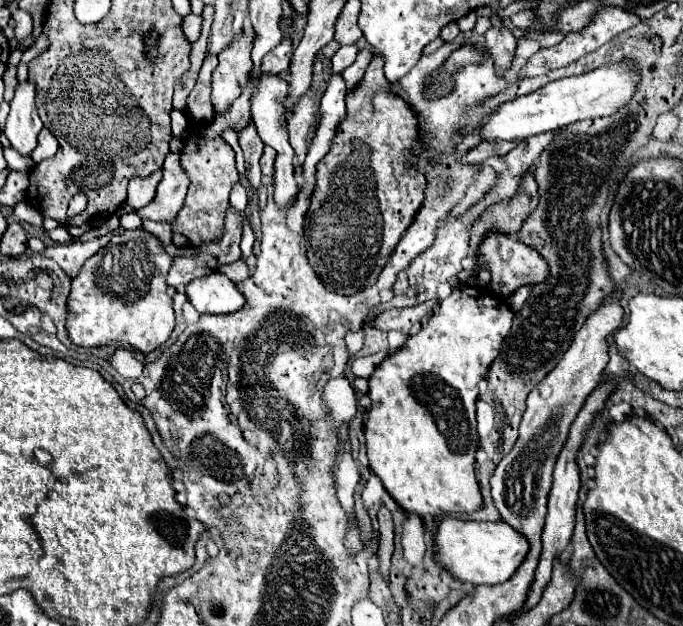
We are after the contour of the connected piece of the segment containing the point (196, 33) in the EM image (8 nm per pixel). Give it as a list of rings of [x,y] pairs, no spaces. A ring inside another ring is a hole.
[[[190,14],[184,18],[182,25],[183,32],[191,43],[197,41],[200,37],[202,21],[202,16],[194,14]]]

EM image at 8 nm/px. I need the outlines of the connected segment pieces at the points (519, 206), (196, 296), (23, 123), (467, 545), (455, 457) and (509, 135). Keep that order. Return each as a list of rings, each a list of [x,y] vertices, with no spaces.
[[[526,171],[520,183],[518,193],[502,203],[496,203],[492,207],[488,207],[472,225],[470,229],[470,249],[476,251],[476,247],[480,245],[480,239],[484,239],[484,235],[496,227],[498,231],[504,231],[508,235],[514,235],[520,225],[524,223],[524,219],[534,211],[538,203],[538,187],[534,181],[532,171]]]
[[[218,271],[190,281],[186,285],[186,297],[200,313],[212,315],[238,311],[246,303],[244,295],[236,289],[236,285]]]
[[[30,81],[20,83],[16,95],[10,103],[10,115],[6,121],[6,137],[10,145],[24,157],[30,157],[36,147],[36,137],[42,131],[42,121],[38,117],[38,109],[34,103],[36,91]]]
[[[444,517],[434,533],[436,563],[452,573],[462,583],[472,585],[498,585],[508,581],[528,553],[528,541],[524,535],[516,533],[504,521],[480,523],[480,521],[460,521],[454,517]]]
[[[460,283],[438,303],[438,313],[434,313],[418,333],[408,335],[406,343],[390,353],[370,375],[368,397],[372,405],[364,423],[366,455],[370,469],[380,477],[386,491],[402,509],[414,511],[420,517],[438,517],[446,513],[472,513],[482,507],[482,495],[474,475],[474,453],[478,449],[478,383],[500,353],[510,325],[512,311],[504,299],[490,297],[490,293],[474,285]]]
[[[624,61],[624,63],[614,63],[608,67],[594,69],[578,77],[566,77],[566,79],[552,81],[534,93],[502,103],[488,117],[484,117],[484,121],[478,125],[478,133],[484,141],[498,141],[498,139],[522,141],[526,137],[540,135],[544,131],[562,129],[568,123],[576,123],[580,119],[612,115],[620,107],[624,107],[624,103],[628,103],[628,99],[634,95],[636,79],[638,79],[638,71],[634,63]]]

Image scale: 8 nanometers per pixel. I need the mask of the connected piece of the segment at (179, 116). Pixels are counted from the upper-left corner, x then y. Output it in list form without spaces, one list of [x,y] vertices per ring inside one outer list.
[[[173,109],[170,113],[172,136],[180,137],[182,132],[188,127],[188,120],[182,111]]]

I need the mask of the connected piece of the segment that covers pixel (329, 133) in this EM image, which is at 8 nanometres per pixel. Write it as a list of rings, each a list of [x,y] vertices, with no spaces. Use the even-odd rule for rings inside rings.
[[[341,73],[331,74],[320,105],[320,125],[314,133],[310,151],[304,161],[304,189],[308,191],[314,191],[318,161],[329,151],[330,143],[336,135],[336,127],[346,116],[346,92]]]

